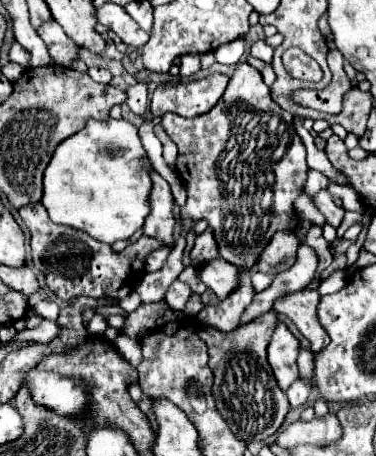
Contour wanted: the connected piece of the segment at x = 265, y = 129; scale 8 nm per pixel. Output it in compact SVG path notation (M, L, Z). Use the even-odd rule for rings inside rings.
M247 61L237 65L221 101L209 113L193 117L193 119L185 119L185 117L173 115L173 113L163 115L161 125L163 125L165 133L171 137L171 141L179 147L177 171L179 171L181 179L185 181L187 203L181 209L183 235L179 241L176 241L167 263L163 265L163 269L159 269L155 273L145 273L135 289L143 303L161 301L167 287L185 269L185 265L183 265L185 238L187 229L193 221L209 219L209 227L215 233L221 257L237 267L253 267L257 257L261 255L261 251L265 249L265 245L269 243L269 239L273 237L275 231L279 231L279 229L293 231L297 227L299 221L293 211L293 201L301 195L309 167L305 161L305 145L301 143L299 135L295 133L295 127L291 121L293 121L291 113L277 107L277 103L273 103L273 99L269 95L269 87L263 83L261 73Z

